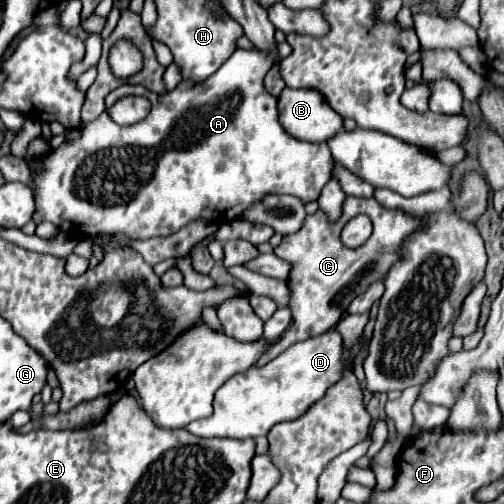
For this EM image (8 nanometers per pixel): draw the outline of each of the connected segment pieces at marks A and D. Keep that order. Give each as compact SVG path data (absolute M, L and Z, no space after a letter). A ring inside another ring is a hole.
M237 49L231 59L225 61L225 65L221 65L221 69L211 75L209 79L195 83L195 81L181 81L173 91L169 91L167 95L153 95L153 91L149 91L147 87L141 85L121 85L115 91L111 91L105 99L105 111L101 113L99 119L95 119L93 123L87 123L83 127L83 137L77 141L65 141L59 149L53 149L49 159L45 159L45 171L43 175L33 175L35 185L37 185L37 193L35 193L35 201L37 201L37 215L35 215L35 223L41 219L47 219L51 223L55 223L59 227L59 231L69 233L75 231L81 237L91 237L91 235L99 235L99 233L125 233L131 239L151 239L157 235L173 235L179 229L187 227L193 219L205 219L205 221L217 221L223 217L223 213L227 213L227 221L239 217L239 213L245 211L245 207L249 207L251 203L255 203L257 199L261 199L267 193L289 193L289 195L297 195L299 199L303 199L303 203L317 199L317 195L321 193L323 185L331 179L331 169L333 169L333 157L331 151L327 147L327 143L309 143L309 141L299 141L293 135L289 135L285 131L285 127L279 123L279 109L277 109L277 97L269 95L263 89L263 77L269 71L269 57L261 55L261 51L251 49L251 51L243 51ZM121 95L143 95L151 101L151 113L133 125L117 125L111 117L109 117L109 107L113 105L115 99L119 99Z
M337 329L307 339L305 343L295 343L267 365L251 367L227 379L227 383L219 387L215 395L213 415L193 421L185 429L197 437L231 437L231 439L263 437L273 425L281 421L293 421L305 415L313 403L325 397L331 385L341 381L347 369L353 371L361 343L363 335L355 341L355 345L351 345L347 359L345 359L343 337Z

